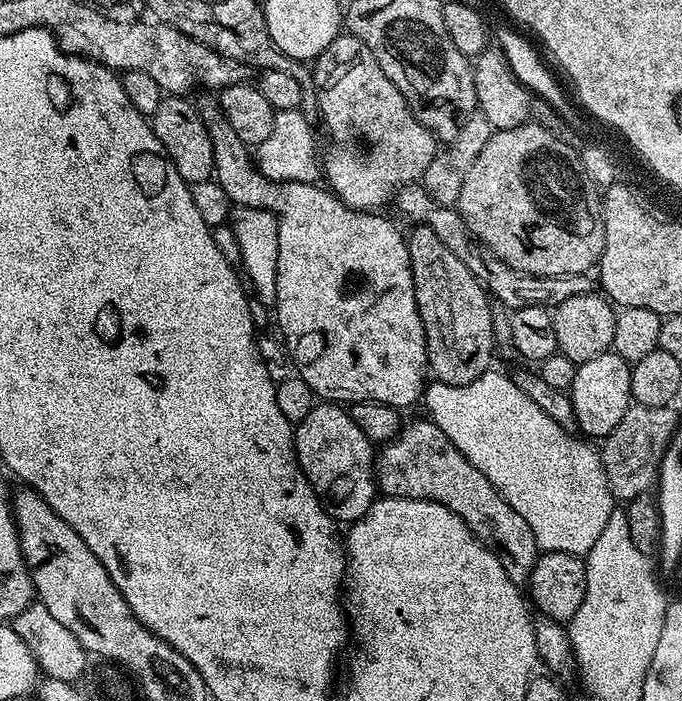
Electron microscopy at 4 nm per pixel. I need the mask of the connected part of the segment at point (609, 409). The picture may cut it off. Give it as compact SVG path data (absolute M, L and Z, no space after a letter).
M611 350L598 354L598 358L590 358L590 362L576 365L570 395L577 429L581 433L584 431L585 437L606 437L610 430L614 430L614 426L618 426L618 422L622 422L622 414L626 414L626 410L634 403L630 386L631 377L632 365Z

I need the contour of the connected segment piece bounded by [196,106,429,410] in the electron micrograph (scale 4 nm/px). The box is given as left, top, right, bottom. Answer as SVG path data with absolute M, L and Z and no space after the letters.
M203 106L197 107L196 113L198 118L202 118L202 126L206 126L206 134L210 134L210 146L214 150L214 162L212 163L214 169L214 180L222 186L231 198L238 195L244 199L243 203L245 205L251 206L253 208L265 208L276 214L279 217L280 225L278 226L278 268L277 268L277 296L274 303L274 311L276 310L276 324L280 327L280 332L284 335L284 340L288 343L288 352L292 355L292 360L296 363L295 371L301 378L303 378L309 386L311 386L313 392L316 393L317 397L324 402L355 402L358 400L373 400L374 402L382 402L383 404L388 404L392 408L397 410L405 410L412 403L419 401L424 395L424 389L426 387L426 373L429 371L428 367L428 356L427 356L427 342L424 337L424 330L422 324L422 318L419 317L418 306L415 302L415 288L414 288L414 278L411 274L411 264L410 264L410 254L408 253L408 241L406 239L405 233L400 233L386 217L380 216L384 214L377 214L376 212L360 212L357 208L351 208L342 203L338 197L332 195L331 191L327 187L321 186L318 188L315 183L302 184L298 181L284 181L282 183L272 181L270 178L263 176L257 165L254 163L253 157L250 155L248 157L248 152L250 152L249 145L243 144L243 142L238 138L238 134L234 134L234 126L230 126L230 121L226 118L226 114L218 106L212 106L212 108L203 108Z

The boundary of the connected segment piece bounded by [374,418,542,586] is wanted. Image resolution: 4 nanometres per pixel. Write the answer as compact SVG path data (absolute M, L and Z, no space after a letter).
M431 419L412 420L379 449L374 460L374 475L379 491L385 497L398 500L433 500L446 506L468 529L483 542L502 562L502 570L510 574L510 582L518 586L527 585L536 559L542 554L536 545L534 530L526 523L526 518L494 490L494 486L482 474L482 470L470 463L442 434L442 430Z

